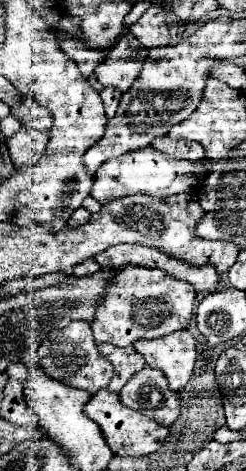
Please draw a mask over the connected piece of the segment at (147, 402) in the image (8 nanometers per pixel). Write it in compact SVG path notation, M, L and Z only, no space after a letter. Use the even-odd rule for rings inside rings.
M144 367L126 381L120 391L120 401L130 409L144 411L158 425L172 425L180 415L178 393L168 389L166 377L152 367Z

